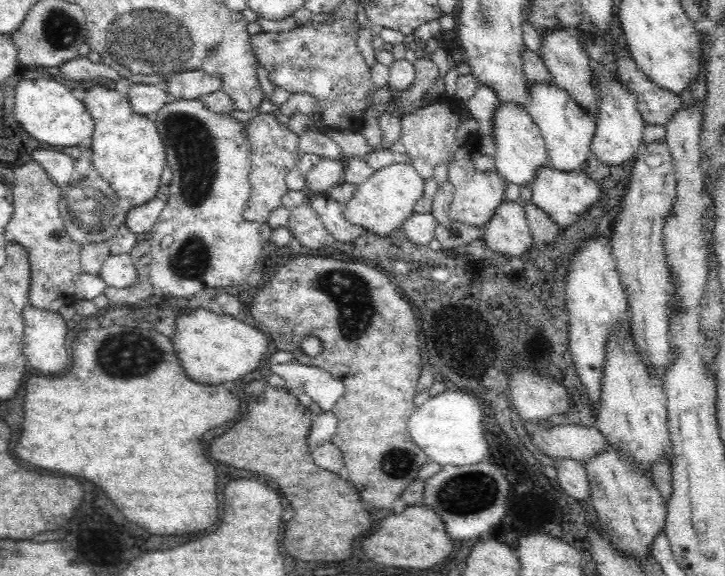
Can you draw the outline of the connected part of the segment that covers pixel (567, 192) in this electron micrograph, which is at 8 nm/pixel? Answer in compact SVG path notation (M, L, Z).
M542 164L532 182L531 201L562 228L570 226L578 216L584 214L586 210L590 210L590 206L598 198L600 198L599 185L584 171L566 173Z

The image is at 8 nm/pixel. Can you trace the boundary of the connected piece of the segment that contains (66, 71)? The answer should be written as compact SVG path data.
M78 56L56 66L60 70L60 76L72 82L82 82L91 78L106 78L106 80L120 80L120 75L106 63L94 63L88 57Z

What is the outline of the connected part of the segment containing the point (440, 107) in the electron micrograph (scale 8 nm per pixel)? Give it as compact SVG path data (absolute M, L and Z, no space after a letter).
M447 96L426 105L414 113L402 114L401 130L398 131L399 142L404 145L405 158L410 158L408 163L417 170L421 178L426 182L432 179L435 166L452 158L455 149L455 135L462 122L460 114L454 112L454 108L447 101Z

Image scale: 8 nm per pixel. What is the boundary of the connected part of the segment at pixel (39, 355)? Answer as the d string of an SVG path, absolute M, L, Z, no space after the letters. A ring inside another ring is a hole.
M30 304L24 307L22 318L28 364L44 374L64 370L68 364L68 348L64 345L69 330L66 321L58 312L34 308Z

